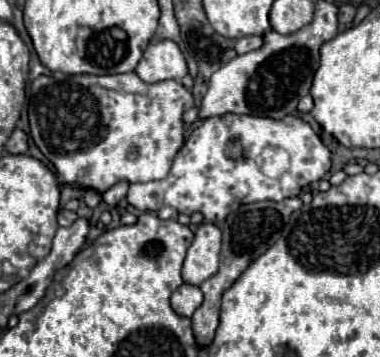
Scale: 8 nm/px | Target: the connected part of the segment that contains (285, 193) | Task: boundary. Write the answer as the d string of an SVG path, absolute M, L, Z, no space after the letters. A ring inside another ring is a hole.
M226 113L226 115L218 115L218 117L208 117L204 119L190 135L190 143L186 143L174 163L172 169L168 173L166 179L160 181L148 181L148 183L132 183L126 195L126 201L136 207L142 213L156 213L162 207L170 205L174 207L178 213L184 215L192 215L192 213L202 213L204 221L208 223L220 223L228 217L228 213L232 213L234 209L238 209L244 203L256 203L256 201L282 201L286 197L296 197L300 195L310 183L320 181L326 173L330 171L330 151L328 147L322 143L322 139L312 131L312 127L308 123L304 123L300 117L296 115L288 115L280 121L268 119L268 117L252 117L252 115L236 115L236 113ZM264 147L280 147L284 151L288 151L290 155L290 169L278 177L278 179L270 179L266 177L258 165L256 165L256 155L264 149Z

